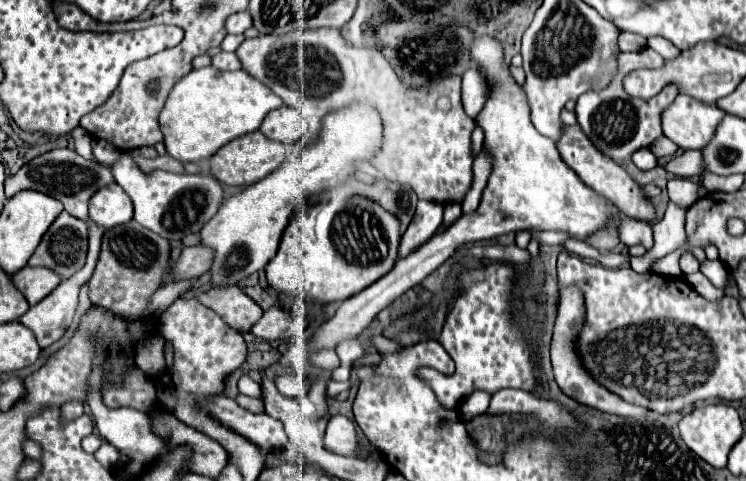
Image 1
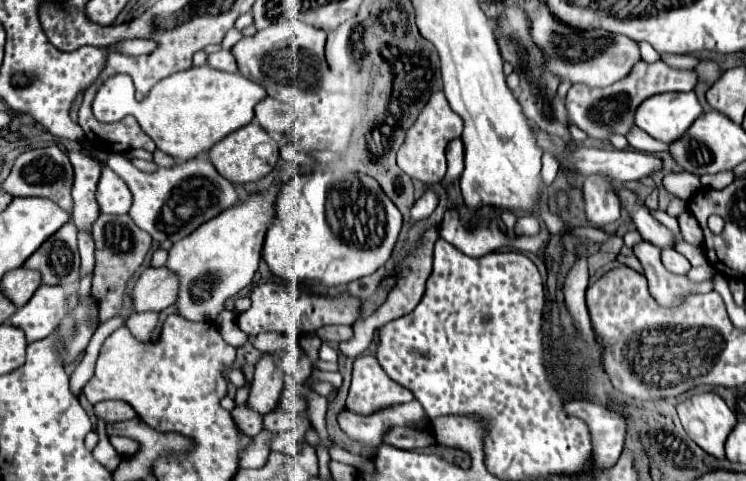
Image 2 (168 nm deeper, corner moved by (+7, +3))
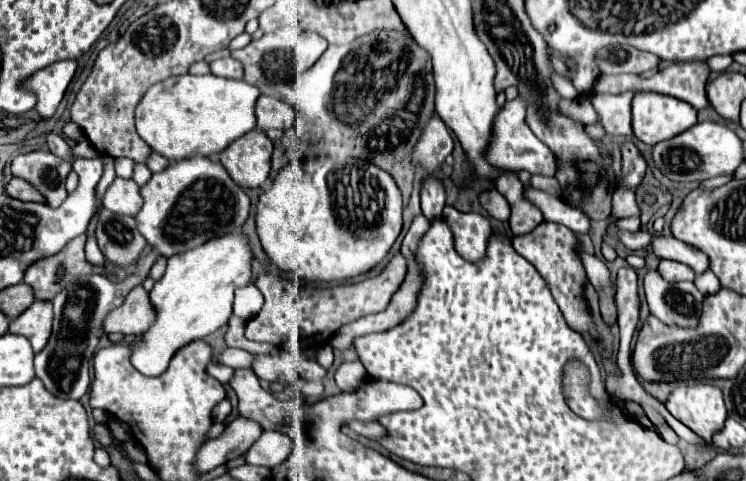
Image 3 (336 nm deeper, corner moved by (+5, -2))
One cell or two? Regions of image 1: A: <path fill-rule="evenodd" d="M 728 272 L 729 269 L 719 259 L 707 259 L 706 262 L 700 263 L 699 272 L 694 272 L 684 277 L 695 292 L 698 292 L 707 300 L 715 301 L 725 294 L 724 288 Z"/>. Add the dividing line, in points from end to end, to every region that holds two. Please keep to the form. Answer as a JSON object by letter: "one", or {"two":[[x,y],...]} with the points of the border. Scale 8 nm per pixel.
{"A":{"two":[[699,271],[715,285],[723,289]]}}

